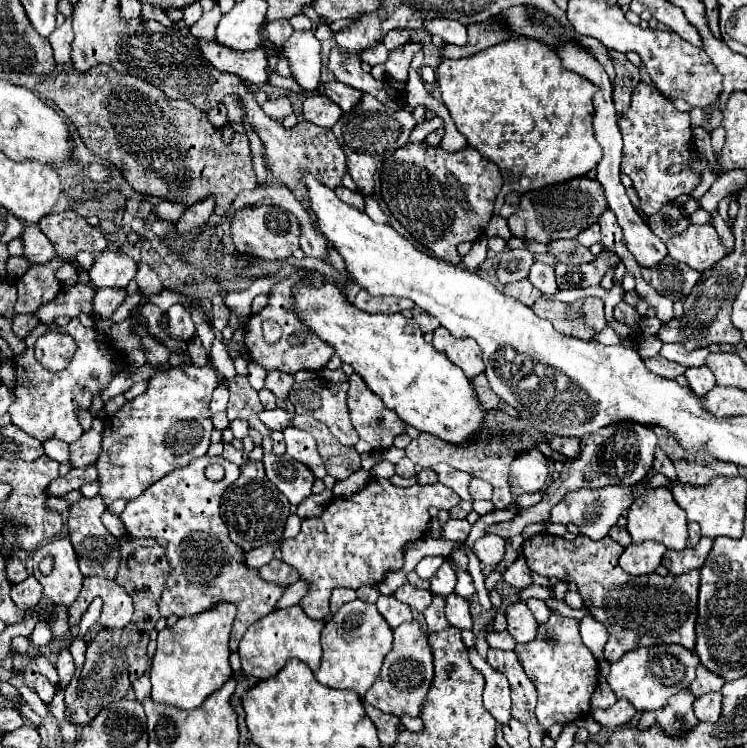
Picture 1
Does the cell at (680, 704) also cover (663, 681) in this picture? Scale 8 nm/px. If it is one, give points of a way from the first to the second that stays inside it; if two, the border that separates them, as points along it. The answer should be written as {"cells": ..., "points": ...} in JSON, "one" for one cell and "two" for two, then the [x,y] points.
{"cells":"two","points":[[643,713],[664,708],[672,696],[688,689]]}

